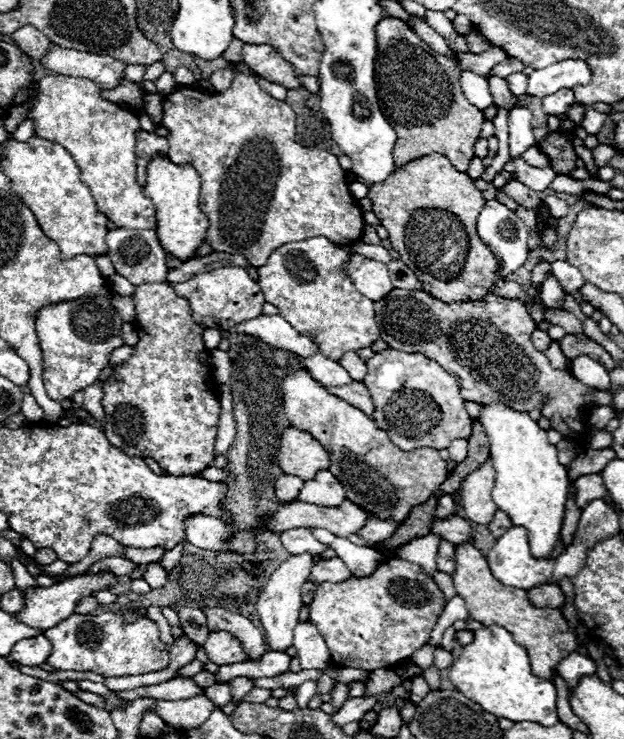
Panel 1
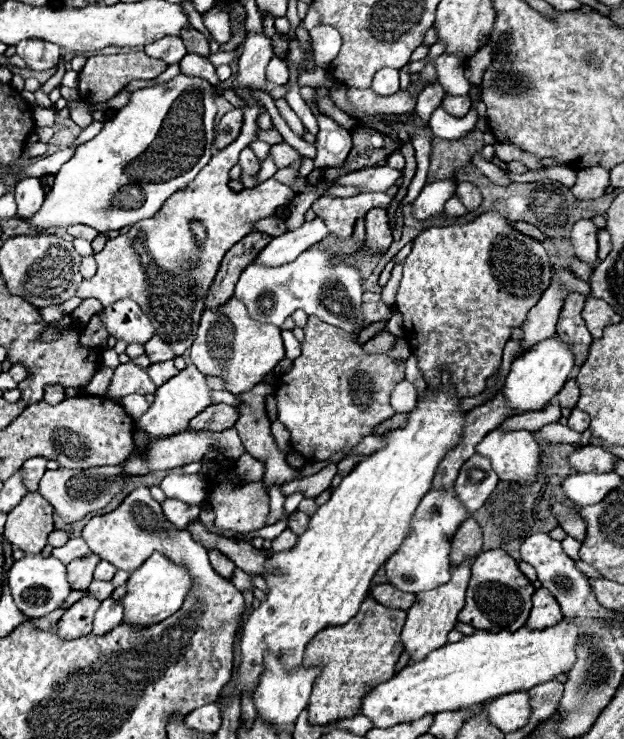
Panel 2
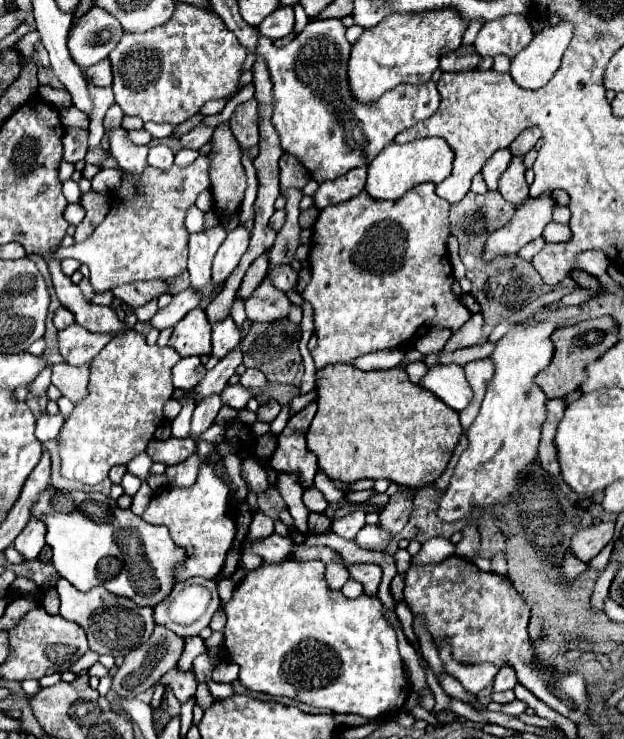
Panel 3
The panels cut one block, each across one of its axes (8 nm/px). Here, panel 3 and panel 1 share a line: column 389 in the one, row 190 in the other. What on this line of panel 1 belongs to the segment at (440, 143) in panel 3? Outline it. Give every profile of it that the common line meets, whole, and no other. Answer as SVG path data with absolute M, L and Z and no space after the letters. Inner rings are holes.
M154 158L148 164L148 180L146 180L146 196L154 202L156 206L156 234L162 244L162 248L170 254L176 256L176 260L188 262L190 258L196 256L196 250L204 244L206 240L206 230L208 230L208 220L204 212L200 210L200 176L196 176L196 170L192 166L176 166L168 158Z

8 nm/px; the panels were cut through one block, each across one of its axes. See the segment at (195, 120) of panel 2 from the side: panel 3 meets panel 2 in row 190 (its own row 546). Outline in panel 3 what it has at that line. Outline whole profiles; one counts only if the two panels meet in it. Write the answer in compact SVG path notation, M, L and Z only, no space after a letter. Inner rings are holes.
M50 486L40 494L40 500L36 500L36 504L32 506L32 516L46 524L46 544L52 548L54 568L60 572L62 578L66 578L72 586L76 586L82 592L94 586L104 586L116 596L126 596L134 600L138 606L156 606L170 594L176 582L174 572L186 560L184 548L178 548L172 542L168 528L144 522L140 516L132 514L132 510L118 508L112 498L98 492L62 492Z

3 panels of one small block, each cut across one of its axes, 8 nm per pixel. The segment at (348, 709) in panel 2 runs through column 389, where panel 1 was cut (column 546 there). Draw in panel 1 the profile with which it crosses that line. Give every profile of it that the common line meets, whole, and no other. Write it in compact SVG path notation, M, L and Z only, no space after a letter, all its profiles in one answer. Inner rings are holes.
M472 542L456 546L456 572L452 574L452 580L456 594L460 594L466 600L468 616L472 620L480 622L482 626L504 624L504 628L508 628L508 632L516 636L516 642L528 648L532 672L536 672L536 676L544 676L546 680L554 682L554 672L558 672L558 664L572 652L578 652L582 646L588 646L586 640L580 642L576 632L570 630L560 608L536 608L530 604L524 590L504 586L502 582L498 582L492 576L484 554L480 554Z

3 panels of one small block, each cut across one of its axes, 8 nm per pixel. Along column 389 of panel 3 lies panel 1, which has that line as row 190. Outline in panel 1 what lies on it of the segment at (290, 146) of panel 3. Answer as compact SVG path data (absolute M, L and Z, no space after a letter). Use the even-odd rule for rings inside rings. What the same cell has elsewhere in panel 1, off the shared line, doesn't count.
M44 76L38 80L38 96L28 110L28 118L34 122L34 136L42 140L52 140L64 146L76 160L84 184L92 190L92 196L98 208L106 214L110 222L128 230L154 230L156 228L156 210L150 198L146 198L144 188L136 180L136 134L140 132L138 116L120 108L118 104L104 100L100 88L92 80L74 78L74 76Z

